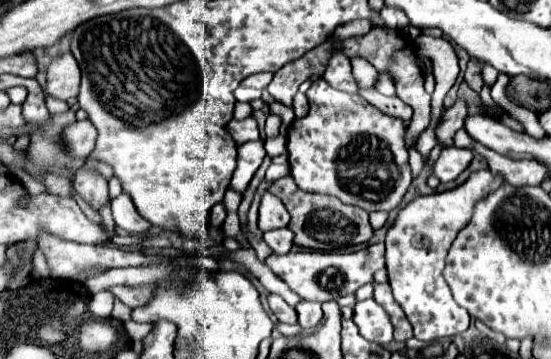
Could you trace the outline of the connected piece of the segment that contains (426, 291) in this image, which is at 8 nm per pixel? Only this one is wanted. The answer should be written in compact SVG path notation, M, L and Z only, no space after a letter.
M478 169L472 171L470 177L448 191L442 193L432 193L432 195L418 195L414 197L406 207L402 207L396 215L396 219L392 221L392 225L388 227L386 233L386 269L388 269L388 283L392 287L394 299L396 303L402 307L402 311L406 313L408 321L414 327L414 337L420 341L434 341L434 339L446 339L446 337L454 337L462 331L468 329L470 325L470 315L466 309L462 309L454 299L452 293L442 277L442 269L444 269L444 261L446 261L446 253L452 245L452 241L456 239L458 231L462 227L466 227L466 223L472 217L474 205L484 199L486 195L490 195L492 191L496 191L498 187L502 187L506 181L502 175L492 173L490 169Z

